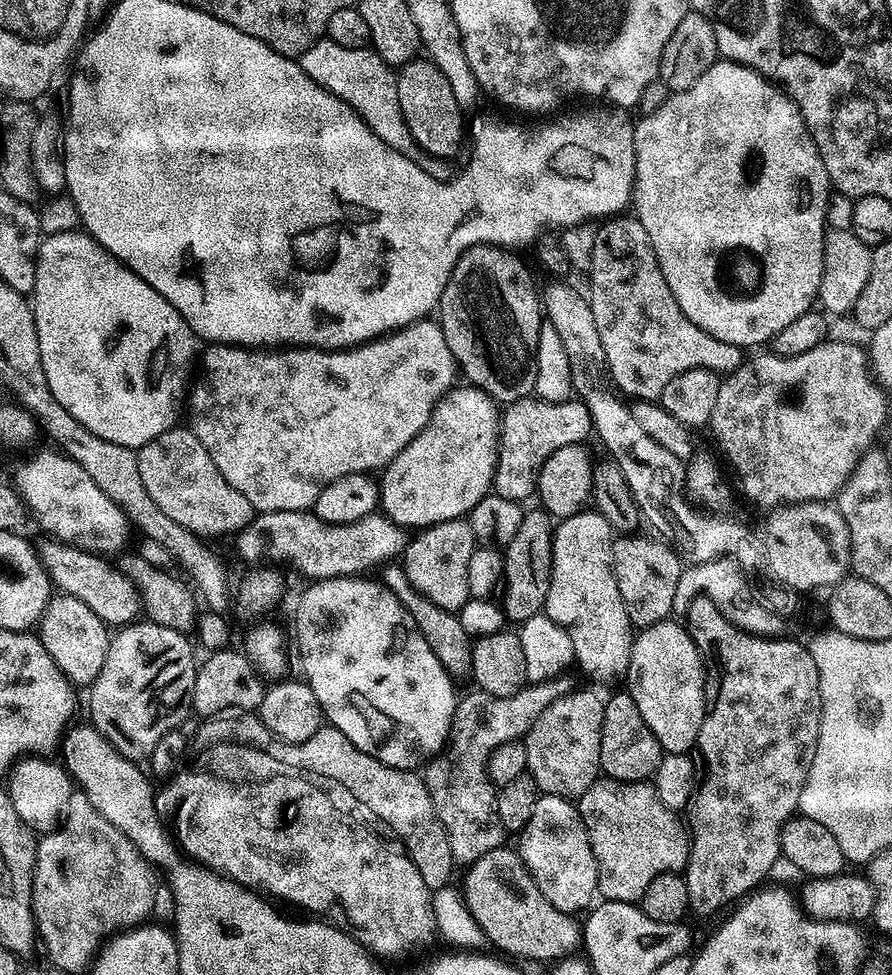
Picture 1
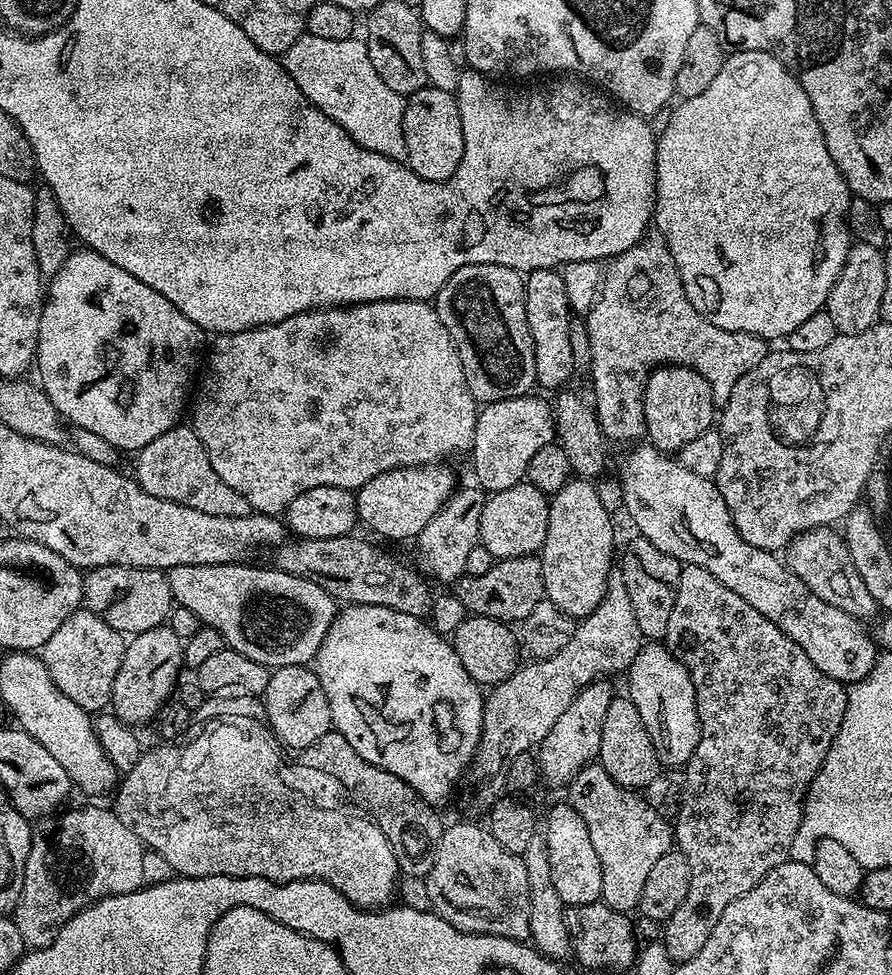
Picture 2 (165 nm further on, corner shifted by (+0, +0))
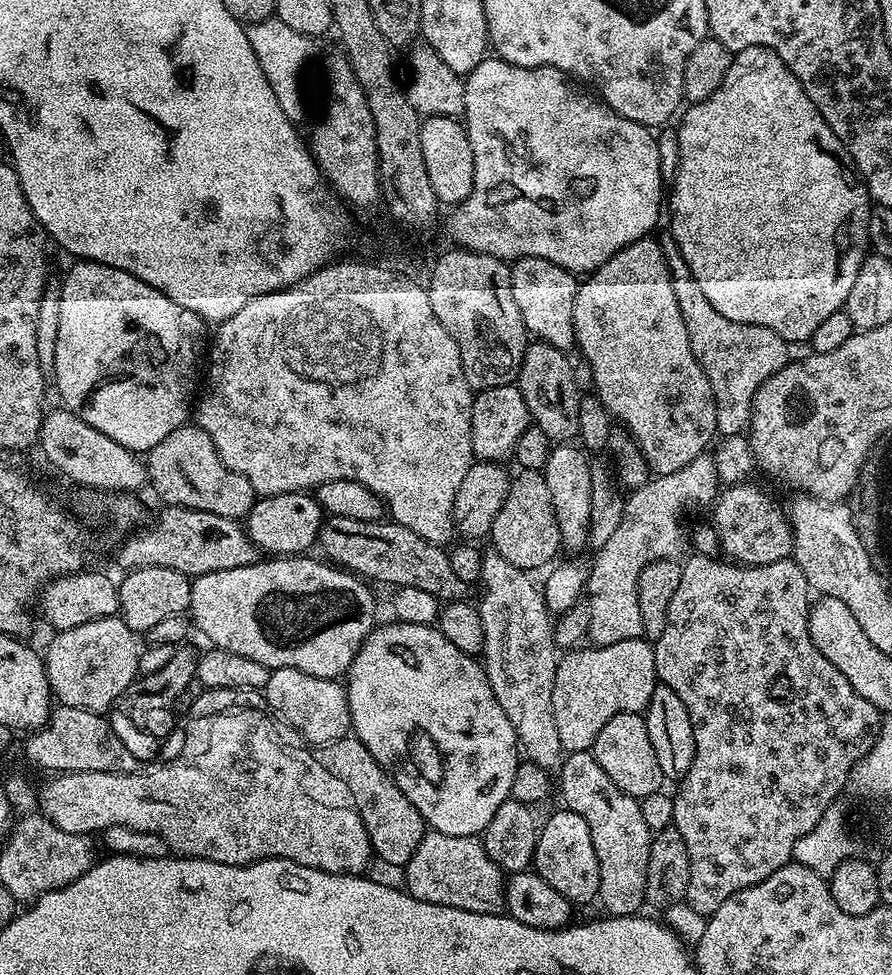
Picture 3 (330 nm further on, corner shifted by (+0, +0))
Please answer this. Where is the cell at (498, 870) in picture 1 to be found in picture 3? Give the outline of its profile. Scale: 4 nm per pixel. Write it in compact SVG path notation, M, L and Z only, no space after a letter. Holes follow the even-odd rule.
M431 830L425 831L422 842L418 842L418 850L414 850L414 854L410 858L410 862L404 865L404 888L408 895L413 896L415 900L422 902L430 902L431 904L441 904L442 906L450 906L458 910L470 910L478 914L500 914L505 911L504 906L504 886L506 883L505 873L493 862L486 854L483 843L476 836L451 836L450 834L442 834Z

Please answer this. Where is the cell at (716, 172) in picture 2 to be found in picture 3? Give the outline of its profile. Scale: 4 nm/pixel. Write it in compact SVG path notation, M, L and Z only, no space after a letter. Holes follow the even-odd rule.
M750 46L746 50L735 53L732 65L724 79L724 87L719 88L710 98L695 101L684 117L679 117L676 137L680 143L680 161L672 184L672 236L674 247L692 271L692 276L702 286L702 294L710 298L710 306L718 310L726 318L743 324L757 324L774 330L789 345L796 346L799 340L811 341L818 324L830 318L830 314L841 311L850 298L850 290L854 290L854 282L858 279L858 270L862 270L864 257L869 255L868 223L874 207L874 201L868 194L868 188L860 179L850 157L842 143L830 130L826 118L810 102L802 82L794 78L794 74L778 58L776 52L762 46Z

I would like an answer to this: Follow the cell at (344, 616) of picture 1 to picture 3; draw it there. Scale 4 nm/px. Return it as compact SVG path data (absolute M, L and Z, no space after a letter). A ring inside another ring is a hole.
M381 623L373 628L371 634L364 639L364 644L352 660L351 666L348 667L346 687L348 705L352 714L351 731L356 739L366 746L366 750L370 750L370 754L380 763L385 772L392 777L393 782L402 790L402 794L406 794L406 798L414 802L418 814L422 814L425 825L431 831L451 836L476 836L483 833L490 818L494 818L494 810L498 810L498 806L502 806L502 802L511 797L514 770L518 763L516 731L514 726L510 726L510 718L506 718L506 710L498 706L498 698L494 698L494 690L490 690L490 682L484 672L483 663L476 656L468 656L462 650L458 650L458 646L451 644L450 638L442 635L439 627L391 623Z

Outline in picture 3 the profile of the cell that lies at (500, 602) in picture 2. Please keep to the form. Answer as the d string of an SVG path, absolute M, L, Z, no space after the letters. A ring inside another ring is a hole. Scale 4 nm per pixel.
M328 516L320 525L318 548L325 552L323 555L333 565L369 581L377 580L380 584L392 584L396 588L415 586L417 590L427 590L434 594L441 602L465 599L466 586L462 578L454 575L448 552L441 545L414 534L414 530L401 524L384 523L383 519L359 520Z

